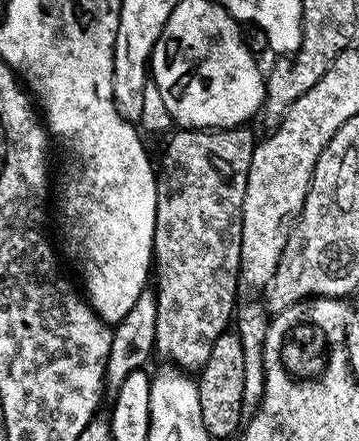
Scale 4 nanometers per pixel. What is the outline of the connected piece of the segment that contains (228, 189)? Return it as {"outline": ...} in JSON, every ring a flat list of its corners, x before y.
{"outline":[[245,126,221,130,175,130,158,163,157,217,152,264,158,307,155,352,177,369,198,371,210,359,210,347,233,324,242,255,242,203,256,135]]}

